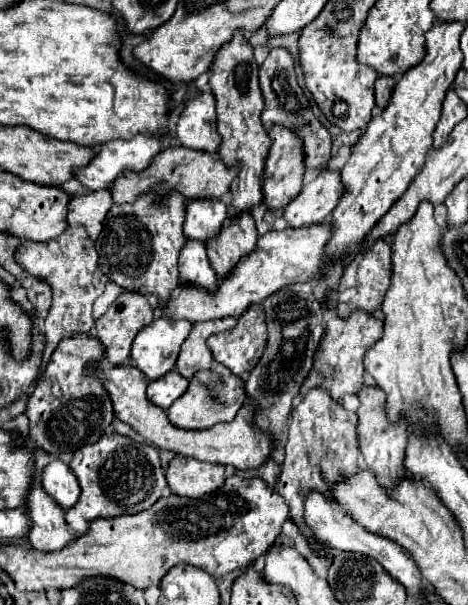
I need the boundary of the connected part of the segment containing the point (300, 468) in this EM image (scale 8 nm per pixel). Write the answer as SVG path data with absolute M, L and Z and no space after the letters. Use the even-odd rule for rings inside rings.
M320 387L310 389L302 397L302 401L292 409L284 451L286 451L286 459L282 463L278 493L286 499L286 503L290 507L290 519L304 531L310 545L320 547L316 541L310 539L310 531L304 523L302 501L310 489L324 493L328 497L328 501L332 501L328 487L326 487L326 479L334 483L340 471L344 471L346 475L354 475L358 471L356 413L342 409L342 405L338 405L324 389L320 389ZM322 473L324 473L324 477L322 477Z

